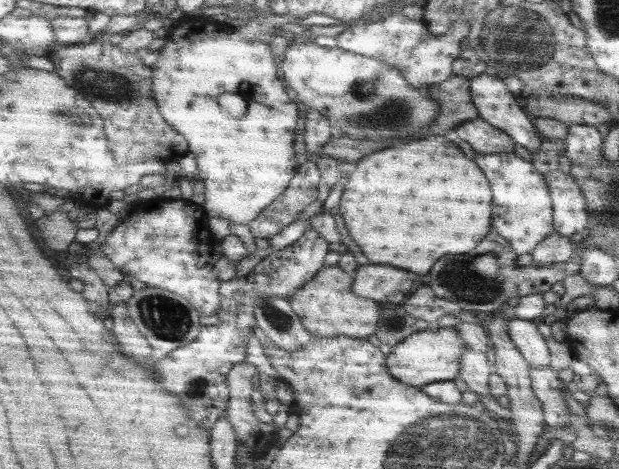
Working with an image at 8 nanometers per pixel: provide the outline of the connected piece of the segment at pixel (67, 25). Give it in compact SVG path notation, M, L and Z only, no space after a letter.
M59 17L51 21L51 27L57 37L57 47L73 47L73 45L85 45L93 43L97 35L91 35L89 31L89 19L73 19L73 17Z

